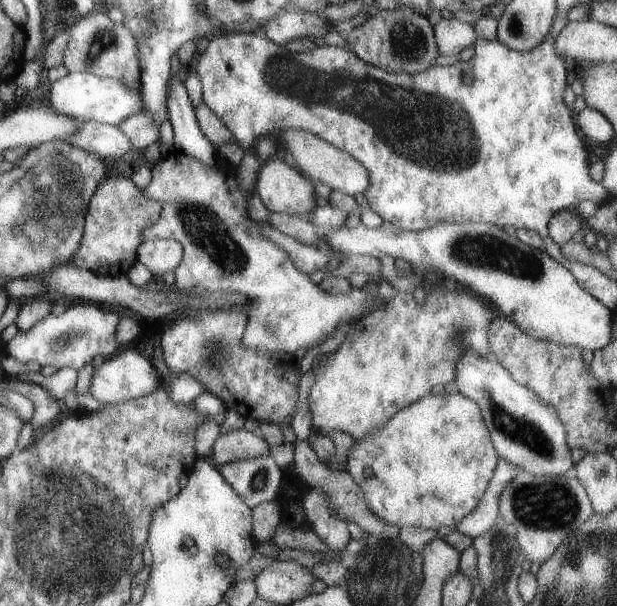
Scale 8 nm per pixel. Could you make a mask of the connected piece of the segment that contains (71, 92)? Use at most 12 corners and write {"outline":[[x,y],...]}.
{"outline":[[68,72],[51,83],[52,109],[116,126],[146,111],[118,78]]}

